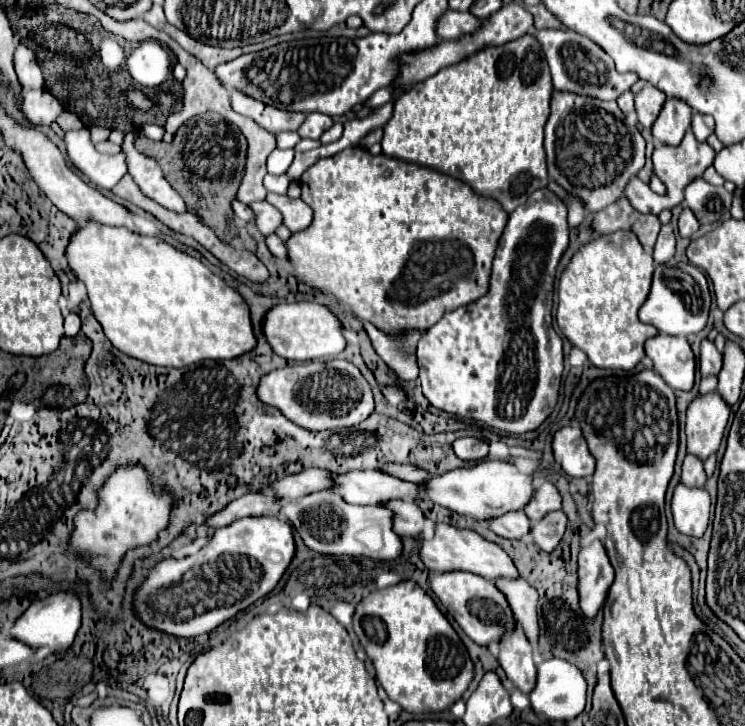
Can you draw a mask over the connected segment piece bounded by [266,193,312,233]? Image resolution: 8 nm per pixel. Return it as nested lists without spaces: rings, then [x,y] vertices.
[[[268,193],[266,201],[282,213],[282,221],[292,233],[306,229],[312,221],[312,209],[302,199],[290,199],[288,195]]]

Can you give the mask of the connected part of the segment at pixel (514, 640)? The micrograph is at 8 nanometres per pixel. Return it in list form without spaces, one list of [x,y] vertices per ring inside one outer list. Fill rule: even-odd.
[[[516,627],[516,631],[504,637],[498,645],[498,661],[506,671],[506,677],[516,685],[518,691],[530,693],[536,685],[536,667],[532,661],[532,645],[524,637],[522,629]]]

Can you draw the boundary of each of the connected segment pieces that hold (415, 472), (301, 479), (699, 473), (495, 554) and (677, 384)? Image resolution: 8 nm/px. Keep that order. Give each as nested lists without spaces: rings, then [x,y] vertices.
[[[392,463],[392,465],[384,465],[382,471],[390,473],[390,475],[396,475],[400,479],[406,479],[406,481],[426,481],[430,477],[428,473],[424,473],[422,469],[416,469],[412,465],[396,465],[396,463]]]
[[[310,467],[310,469],[304,469],[302,473],[288,475],[272,483],[272,491],[282,499],[298,499],[316,491],[330,491],[330,485],[334,485],[330,477],[334,477],[332,471]]]
[[[690,453],[684,457],[682,463],[682,477],[680,481],[684,485],[694,485],[694,487],[704,487],[706,473],[704,473],[704,463],[698,461],[698,457],[690,457]]]
[[[446,523],[436,525],[436,533],[434,533],[432,541],[422,541],[420,557],[430,571],[438,571],[438,573],[468,571],[468,573],[480,575],[480,577],[490,579],[490,581],[496,581],[498,577],[518,579],[518,569],[516,569],[514,561],[506,555],[506,551],[500,545],[484,539],[476,531],[456,529],[456,527],[450,527]]]
[[[658,333],[646,341],[644,349],[654,363],[654,371],[662,375],[662,379],[672,389],[692,389],[696,363],[686,337],[670,337]]]

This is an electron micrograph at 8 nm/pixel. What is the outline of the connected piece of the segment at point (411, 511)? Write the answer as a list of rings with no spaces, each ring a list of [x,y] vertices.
[[[388,501],[388,509],[394,511],[394,531],[400,537],[418,537],[426,523],[426,515],[414,501]]]

